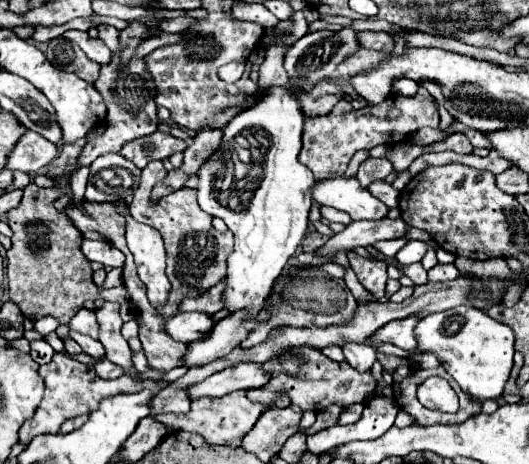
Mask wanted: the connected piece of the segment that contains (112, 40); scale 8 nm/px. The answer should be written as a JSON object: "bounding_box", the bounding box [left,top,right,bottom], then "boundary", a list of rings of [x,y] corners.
{"bounding_box":[100,27,122,53],"boundary":[[[102,27],[102,37],[100,39],[106,43],[106,47],[110,51],[114,51],[114,53],[122,51],[120,49],[120,43],[118,43],[118,31],[114,27]]]}

